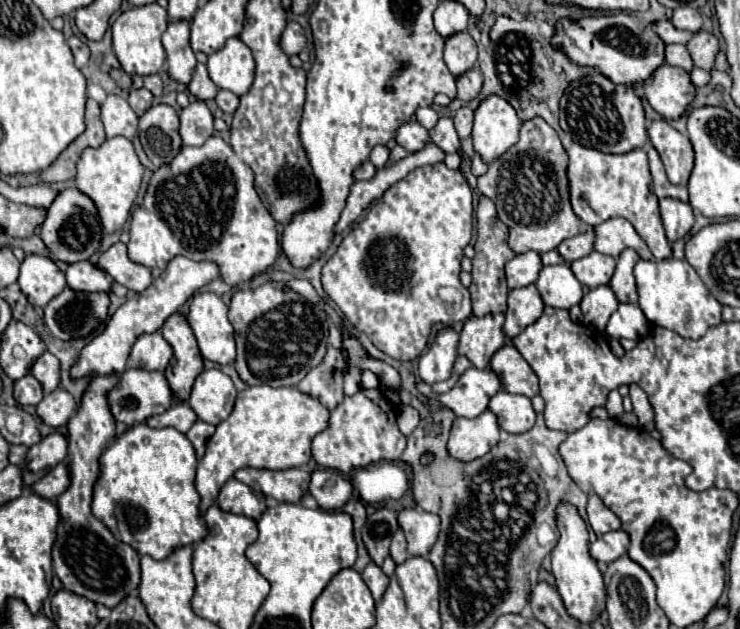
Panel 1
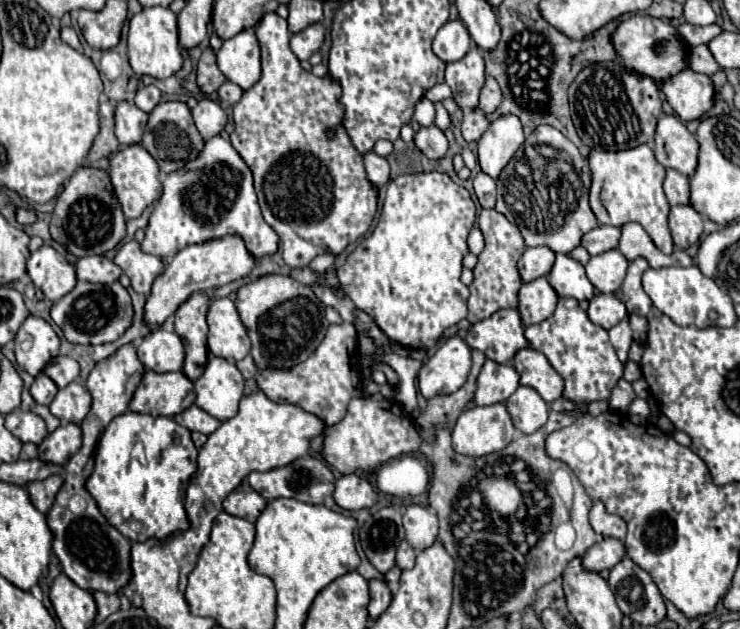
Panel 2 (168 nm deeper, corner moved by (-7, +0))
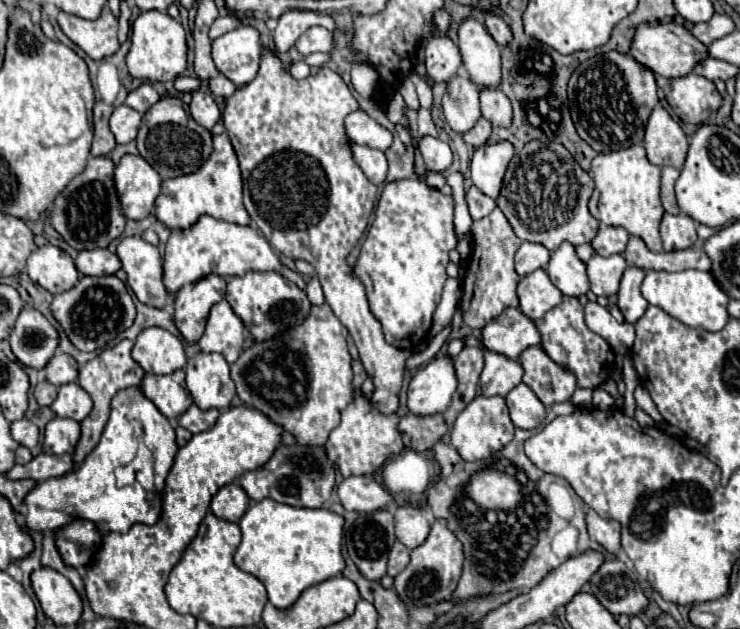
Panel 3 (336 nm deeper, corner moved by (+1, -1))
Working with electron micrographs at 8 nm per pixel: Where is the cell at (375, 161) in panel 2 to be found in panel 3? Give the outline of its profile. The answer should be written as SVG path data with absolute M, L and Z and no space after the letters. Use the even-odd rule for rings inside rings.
M353 144L353 158L359 164L359 168L365 172L365 176L375 184L381 186L387 176L387 158L381 150L373 150L367 146Z

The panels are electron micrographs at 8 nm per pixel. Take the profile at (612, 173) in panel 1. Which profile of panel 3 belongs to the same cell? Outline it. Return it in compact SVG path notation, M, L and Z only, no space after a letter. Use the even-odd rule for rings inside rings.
M641 144L599 154L591 162L593 178L595 178L595 192L589 200L589 212L607 226L623 226L629 234L639 236L649 250L661 252L661 238L659 238L659 222L663 216L663 206L659 200L659 178L661 168L651 164L645 156L645 148Z

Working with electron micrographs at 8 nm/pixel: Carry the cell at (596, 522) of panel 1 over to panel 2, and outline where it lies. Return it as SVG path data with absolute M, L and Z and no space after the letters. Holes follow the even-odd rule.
M595 501L595 505L591 507L589 521L591 521L591 527L595 529L595 533L615 537L615 539L625 539L625 533L627 533L625 521L617 515L607 513L607 509L601 501Z

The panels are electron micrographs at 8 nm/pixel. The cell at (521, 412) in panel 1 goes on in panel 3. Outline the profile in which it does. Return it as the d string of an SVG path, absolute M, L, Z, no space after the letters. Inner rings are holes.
M523 382L519 386L515 386L505 396L505 400L507 400L507 406L509 406L511 420L517 428L535 430L545 420L545 406L533 394L533 390L529 386L525 386Z

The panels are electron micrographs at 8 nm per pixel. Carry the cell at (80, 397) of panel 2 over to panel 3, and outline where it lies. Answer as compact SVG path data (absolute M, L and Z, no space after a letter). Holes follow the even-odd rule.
M71 382L59 388L57 400L53 402L51 408L61 418L73 418L81 422L91 412L93 402L91 402L91 396L77 382Z

